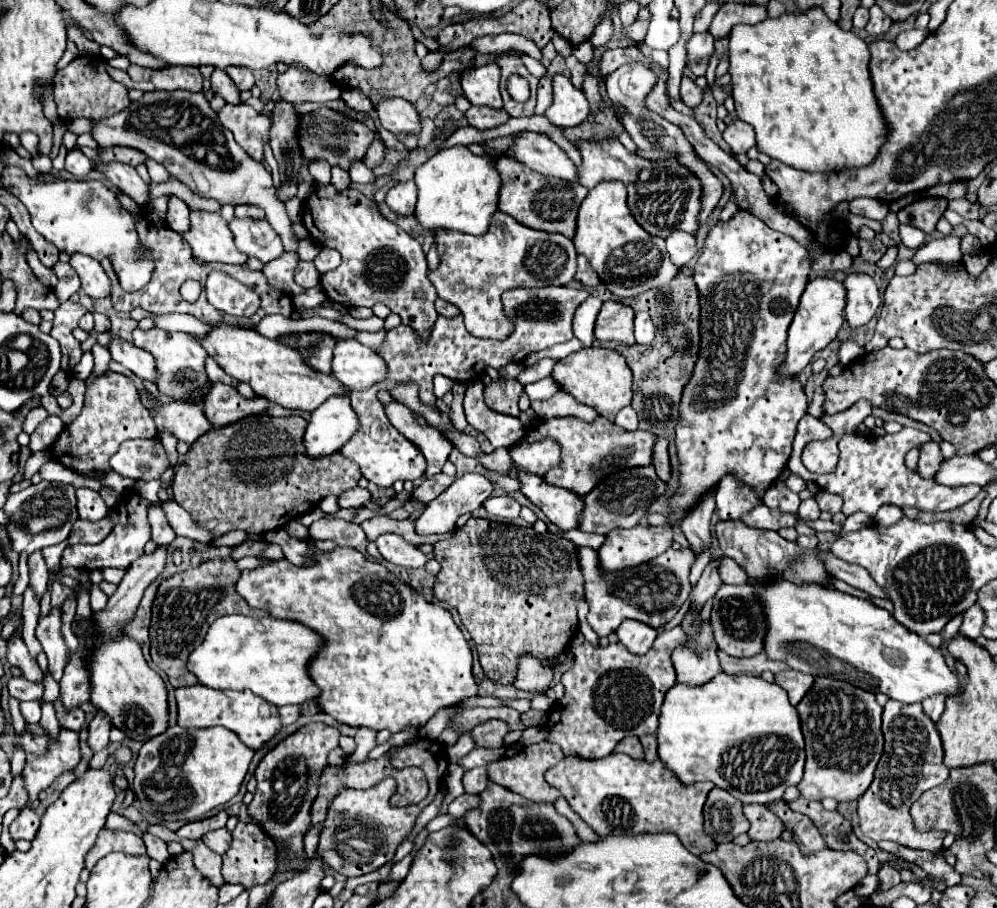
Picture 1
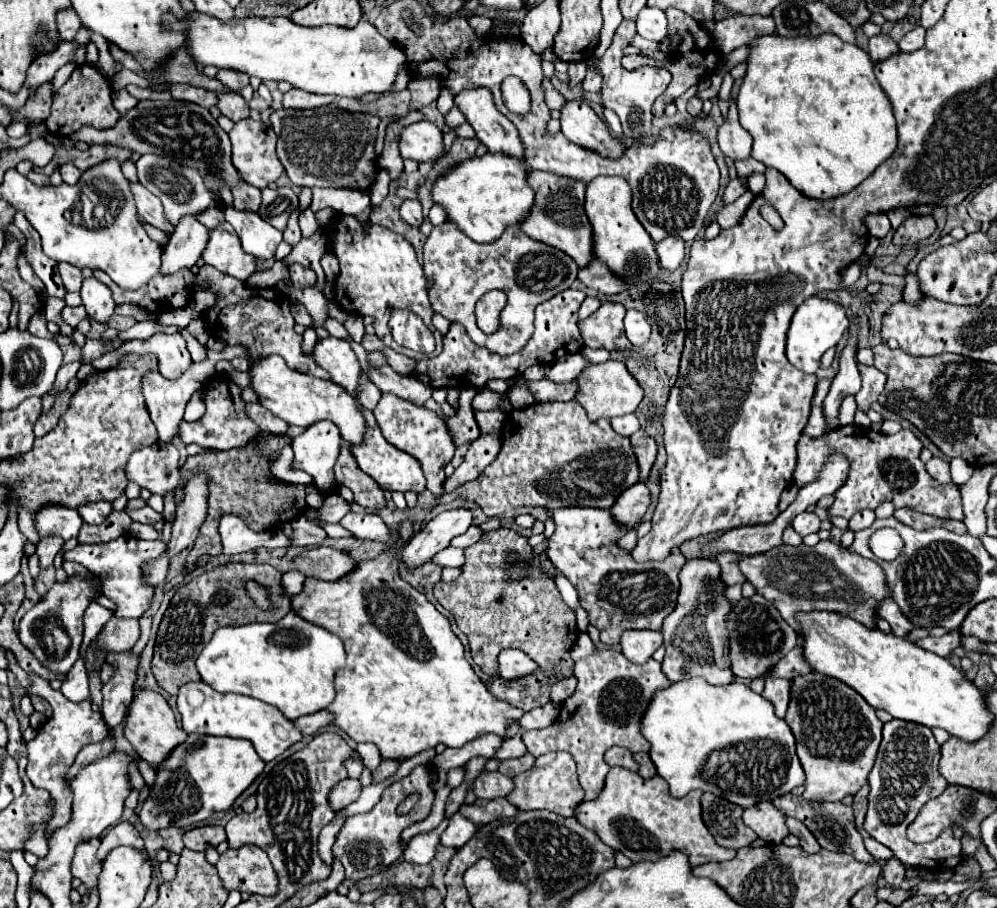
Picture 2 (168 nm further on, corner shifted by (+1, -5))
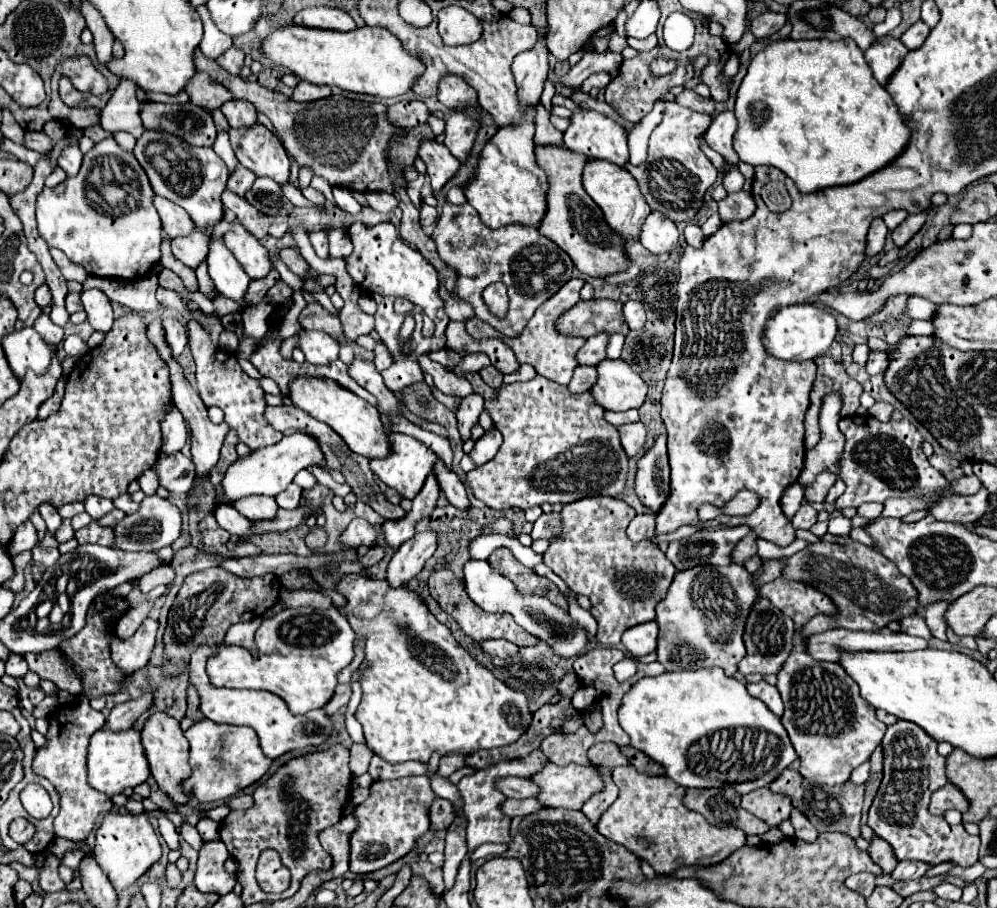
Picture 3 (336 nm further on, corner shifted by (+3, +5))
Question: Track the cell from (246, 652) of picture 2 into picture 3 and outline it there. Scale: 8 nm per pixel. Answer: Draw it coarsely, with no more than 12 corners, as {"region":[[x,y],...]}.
{"region":[[336,606],[286,608],[206,664],[292,714],[330,702],[356,634]]}

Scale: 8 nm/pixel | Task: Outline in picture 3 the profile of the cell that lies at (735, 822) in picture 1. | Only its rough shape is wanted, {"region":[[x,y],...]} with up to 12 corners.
{"region":[[690,788],[684,806],[712,826],[736,826],[746,834],[770,830],[740,806],[728,788]]}

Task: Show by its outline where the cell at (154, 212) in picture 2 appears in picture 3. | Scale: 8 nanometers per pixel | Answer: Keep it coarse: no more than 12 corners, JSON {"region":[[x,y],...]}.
{"region":[[162,196],[154,206],[170,240],[188,236],[194,222],[188,212]]}

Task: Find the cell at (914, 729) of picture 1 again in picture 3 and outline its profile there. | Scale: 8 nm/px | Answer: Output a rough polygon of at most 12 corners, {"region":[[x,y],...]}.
{"region":[[888,726],[868,826],[898,860],[976,864],[980,838],[928,810],[946,760]]}

